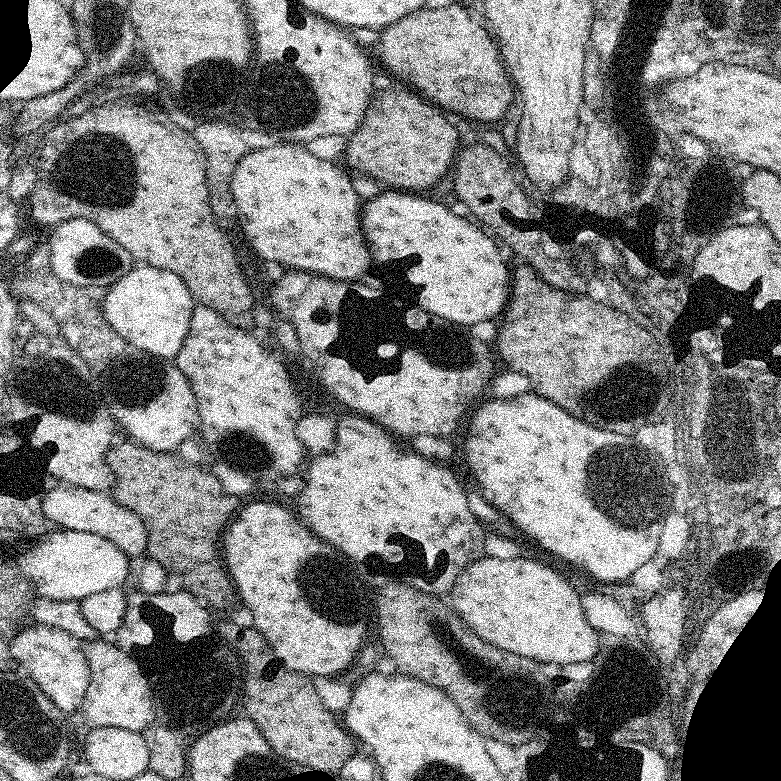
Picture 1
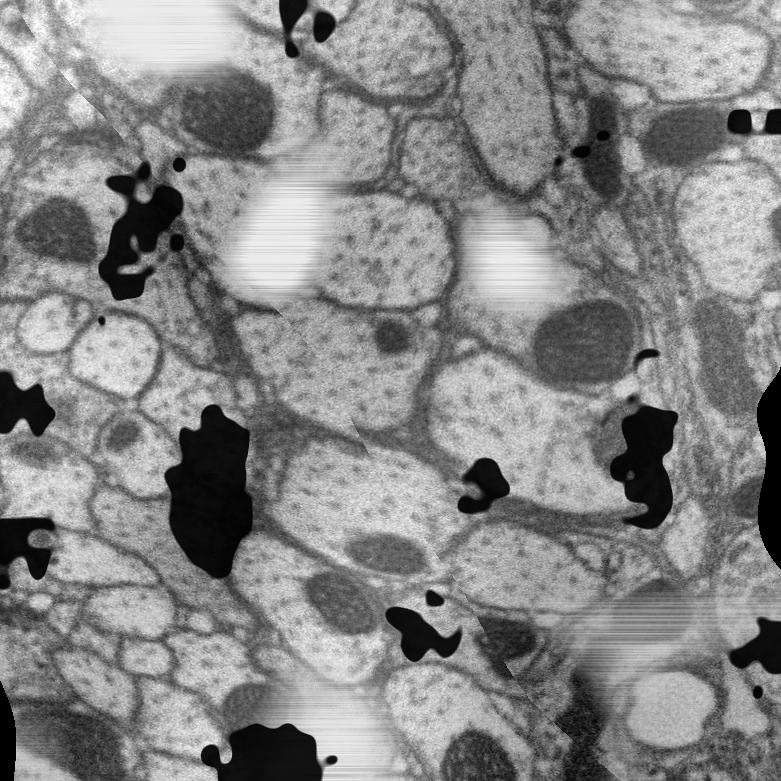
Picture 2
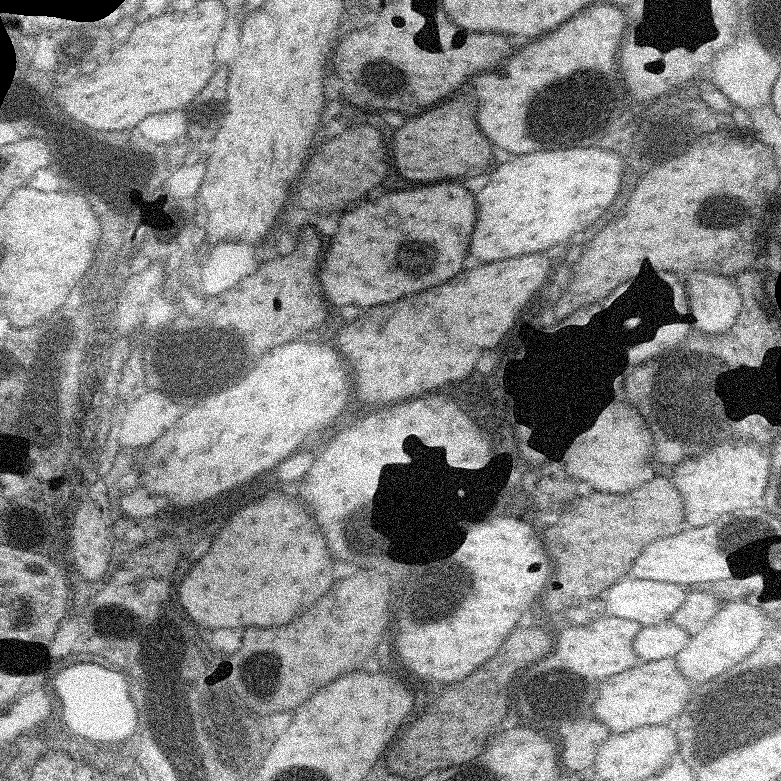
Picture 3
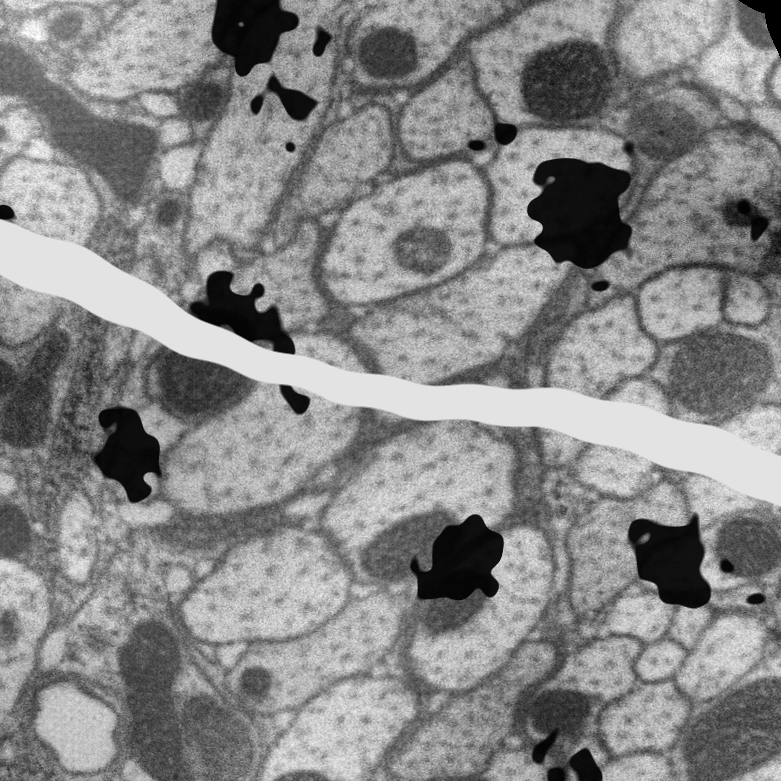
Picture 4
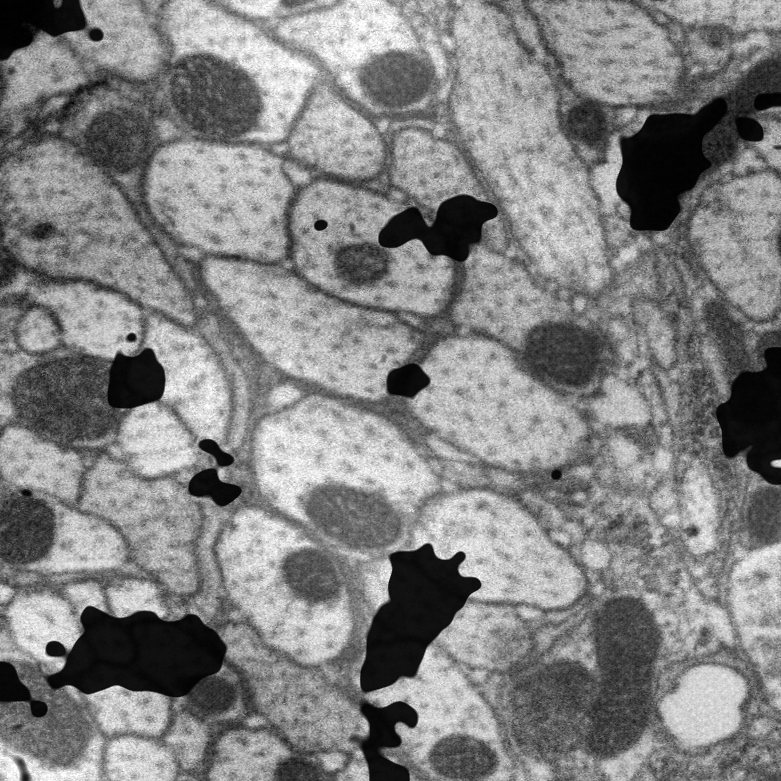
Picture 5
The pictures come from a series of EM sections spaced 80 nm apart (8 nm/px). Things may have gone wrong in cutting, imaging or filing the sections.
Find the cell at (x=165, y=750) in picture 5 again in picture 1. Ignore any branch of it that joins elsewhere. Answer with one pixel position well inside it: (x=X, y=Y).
(x=121, y=755)

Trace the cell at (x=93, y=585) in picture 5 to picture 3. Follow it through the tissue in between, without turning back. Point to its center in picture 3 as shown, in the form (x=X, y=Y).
(x=700, y=605)

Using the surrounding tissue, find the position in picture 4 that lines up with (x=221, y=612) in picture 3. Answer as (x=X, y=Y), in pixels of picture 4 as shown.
(x=217, y=632)

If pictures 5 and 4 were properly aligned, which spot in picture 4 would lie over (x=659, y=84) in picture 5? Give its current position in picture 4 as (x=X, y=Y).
(x=124, y=73)

